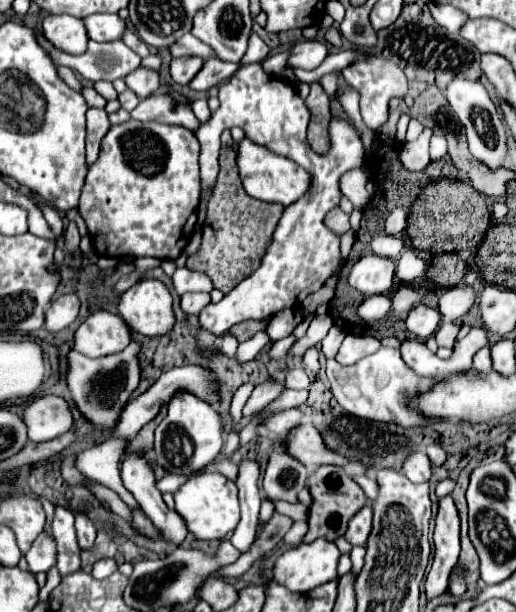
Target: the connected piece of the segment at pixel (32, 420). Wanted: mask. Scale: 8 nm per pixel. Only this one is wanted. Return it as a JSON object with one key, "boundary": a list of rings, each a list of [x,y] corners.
{"boundary":[[[38,396],[24,410],[28,440],[48,442],[72,428],[72,414],[66,400],[58,396]]]}

